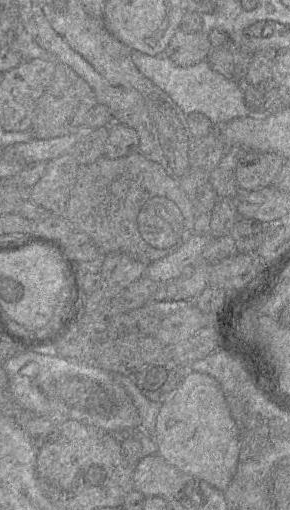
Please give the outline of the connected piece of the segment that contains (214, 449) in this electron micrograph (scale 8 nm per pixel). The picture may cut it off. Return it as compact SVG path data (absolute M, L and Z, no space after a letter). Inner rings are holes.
M188 370L175 392L161 404L153 435L158 455L179 471L224 492L239 457L239 430L219 383L206 373Z

